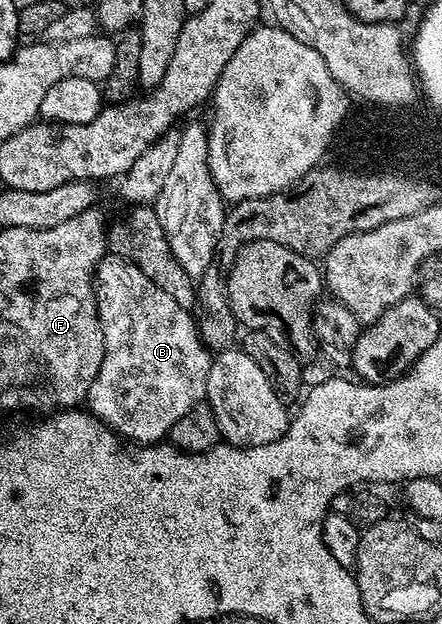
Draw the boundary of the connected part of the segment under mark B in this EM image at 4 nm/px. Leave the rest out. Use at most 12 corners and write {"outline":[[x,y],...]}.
{"outline":[[103,257],[105,355],[85,404],[161,442],[205,400],[211,350],[140,267]]}

